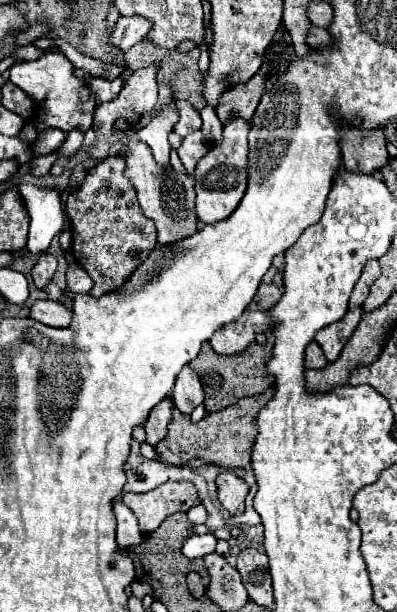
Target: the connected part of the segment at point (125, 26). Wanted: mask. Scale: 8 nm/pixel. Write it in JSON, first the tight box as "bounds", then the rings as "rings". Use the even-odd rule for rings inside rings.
{"bounds":[110,17,152,53],"rings":[[[120,17],[112,29],[110,45],[126,53],[132,45],[146,37],[150,27],[152,23],[146,17]]]}

